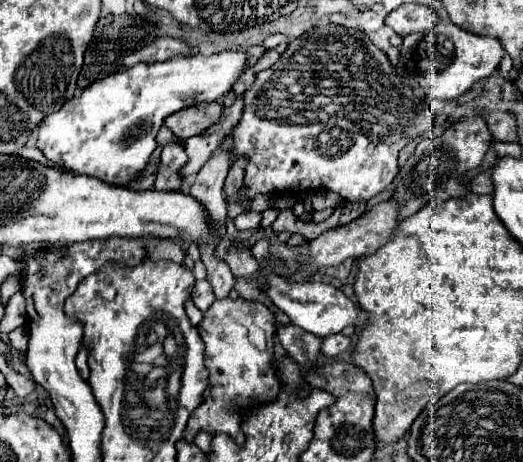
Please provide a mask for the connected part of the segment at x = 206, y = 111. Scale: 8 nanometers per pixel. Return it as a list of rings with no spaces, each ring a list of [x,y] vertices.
[[[200,102],[200,106],[190,106],[184,110],[178,110],[176,114],[170,114],[164,124],[172,130],[172,134],[184,142],[190,136],[202,134],[212,124],[216,124],[222,116],[224,106],[220,102]]]

